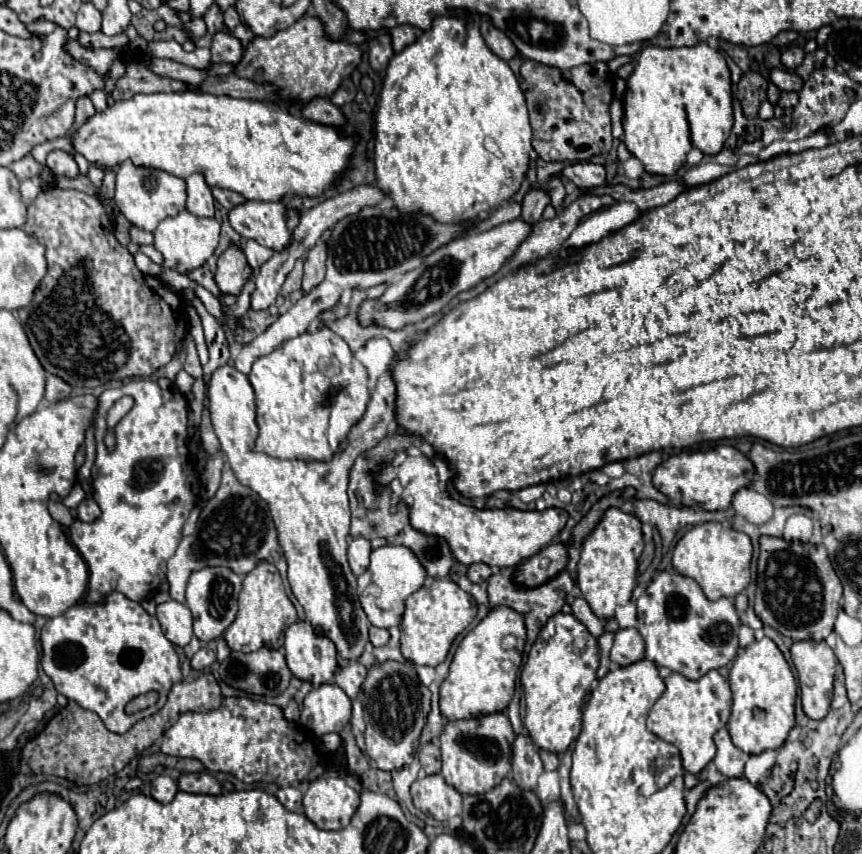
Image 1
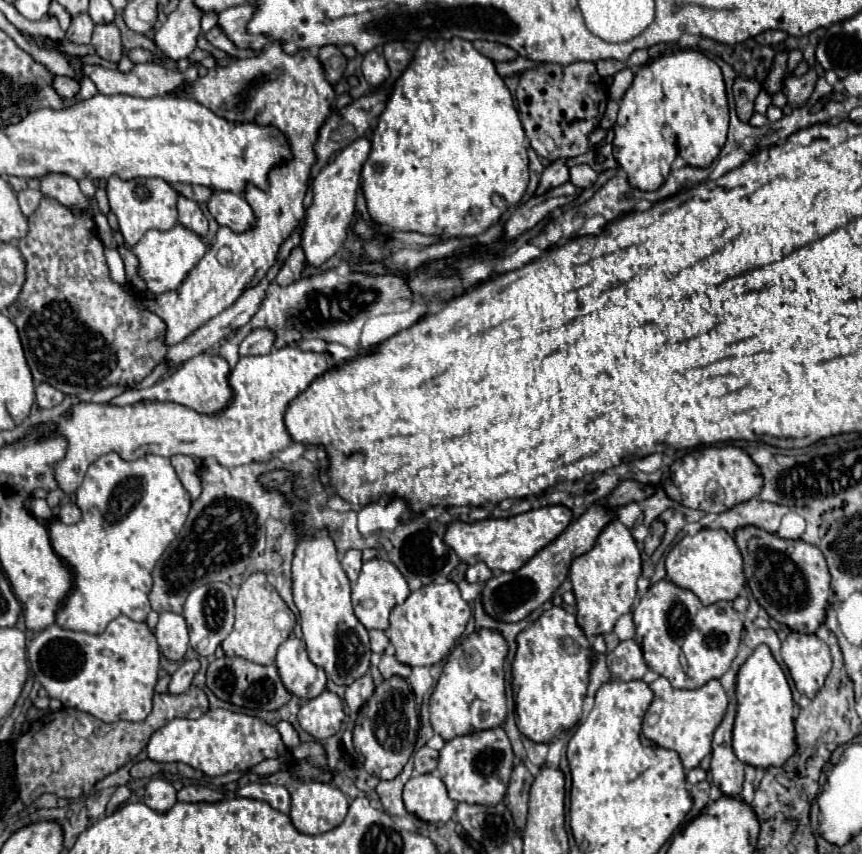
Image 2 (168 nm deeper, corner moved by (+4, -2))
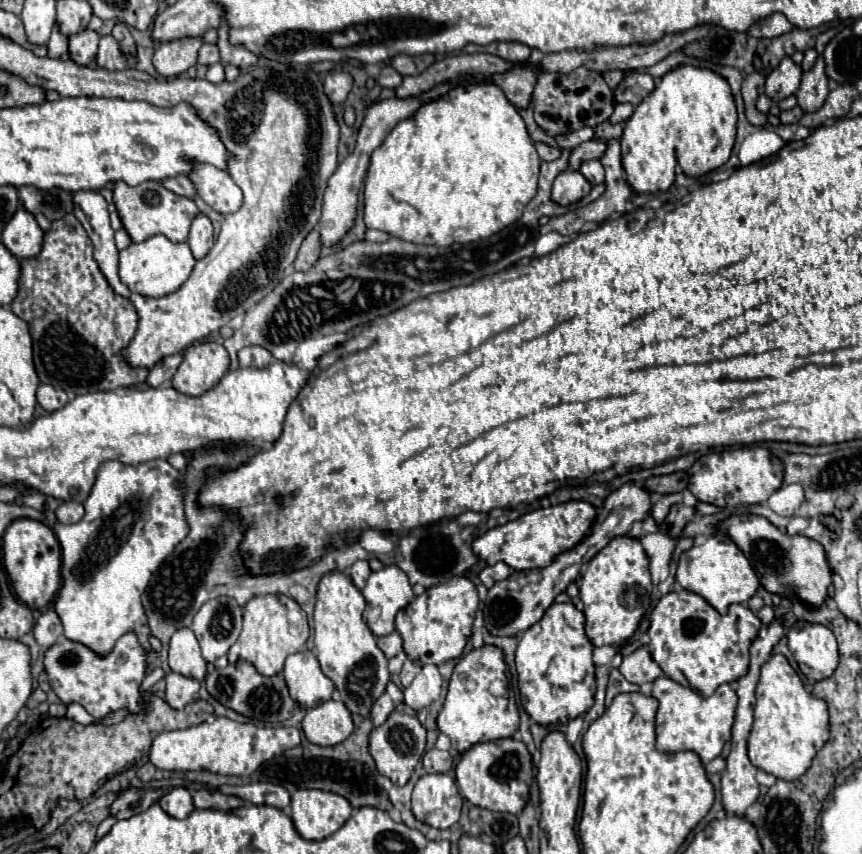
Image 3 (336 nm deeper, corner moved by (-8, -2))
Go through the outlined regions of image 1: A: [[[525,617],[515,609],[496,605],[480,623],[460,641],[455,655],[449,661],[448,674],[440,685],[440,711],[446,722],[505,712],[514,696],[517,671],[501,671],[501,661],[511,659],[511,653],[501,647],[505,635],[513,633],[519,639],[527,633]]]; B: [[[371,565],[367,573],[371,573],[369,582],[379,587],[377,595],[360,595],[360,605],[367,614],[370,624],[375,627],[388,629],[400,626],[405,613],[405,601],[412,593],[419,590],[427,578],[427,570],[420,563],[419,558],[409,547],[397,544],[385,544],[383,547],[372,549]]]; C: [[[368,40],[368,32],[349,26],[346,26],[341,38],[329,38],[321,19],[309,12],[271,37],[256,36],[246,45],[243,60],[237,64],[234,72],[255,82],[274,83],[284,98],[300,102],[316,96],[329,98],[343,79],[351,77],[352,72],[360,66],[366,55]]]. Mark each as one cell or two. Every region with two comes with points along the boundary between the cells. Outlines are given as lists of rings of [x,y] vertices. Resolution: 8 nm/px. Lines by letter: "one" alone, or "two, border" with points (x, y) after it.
A: one
B: one
C: one

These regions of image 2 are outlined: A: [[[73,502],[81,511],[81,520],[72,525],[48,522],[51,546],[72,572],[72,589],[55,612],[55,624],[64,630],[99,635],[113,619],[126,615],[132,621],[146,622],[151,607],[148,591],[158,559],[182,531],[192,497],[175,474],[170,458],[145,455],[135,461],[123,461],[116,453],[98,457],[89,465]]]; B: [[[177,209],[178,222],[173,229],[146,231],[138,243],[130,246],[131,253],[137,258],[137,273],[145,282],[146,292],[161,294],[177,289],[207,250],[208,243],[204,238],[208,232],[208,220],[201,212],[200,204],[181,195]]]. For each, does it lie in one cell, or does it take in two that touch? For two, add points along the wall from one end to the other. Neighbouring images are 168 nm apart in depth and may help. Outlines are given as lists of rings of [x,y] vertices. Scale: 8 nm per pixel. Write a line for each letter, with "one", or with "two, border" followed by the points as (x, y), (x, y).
A: one
B: two, border (177, 222), (190, 230), (203, 238)

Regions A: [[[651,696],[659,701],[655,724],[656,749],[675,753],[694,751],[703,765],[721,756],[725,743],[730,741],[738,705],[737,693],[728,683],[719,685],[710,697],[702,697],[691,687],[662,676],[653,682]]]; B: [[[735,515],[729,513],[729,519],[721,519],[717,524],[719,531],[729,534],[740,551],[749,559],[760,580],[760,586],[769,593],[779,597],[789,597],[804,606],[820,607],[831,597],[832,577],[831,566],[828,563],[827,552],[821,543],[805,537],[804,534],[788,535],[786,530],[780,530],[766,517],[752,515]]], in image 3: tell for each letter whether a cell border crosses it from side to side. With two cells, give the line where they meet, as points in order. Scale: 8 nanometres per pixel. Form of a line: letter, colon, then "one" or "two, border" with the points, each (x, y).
A: one
B: one

